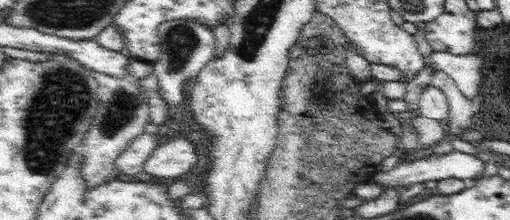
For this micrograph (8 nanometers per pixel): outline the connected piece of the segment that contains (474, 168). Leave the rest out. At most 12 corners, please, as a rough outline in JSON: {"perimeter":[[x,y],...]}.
{"perimeter":[[455,151],[377,170],[383,191],[428,180],[477,178],[485,161]]}

